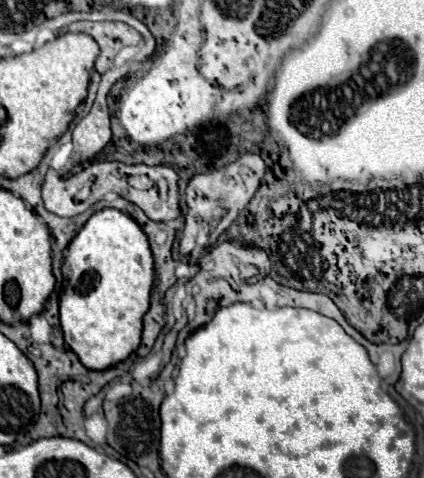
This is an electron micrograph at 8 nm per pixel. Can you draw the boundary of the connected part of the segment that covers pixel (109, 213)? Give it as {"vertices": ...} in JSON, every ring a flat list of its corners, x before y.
{"vertices":[[102,209,94,213,72,239,72,245,68,245,62,275,64,289,60,293,60,325,66,345,78,355,82,365,102,371,124,361,132,351,136,351,142,335,142,317,150,307,150,291,154,285,154,257,140,225,128,213,118,209]]}

